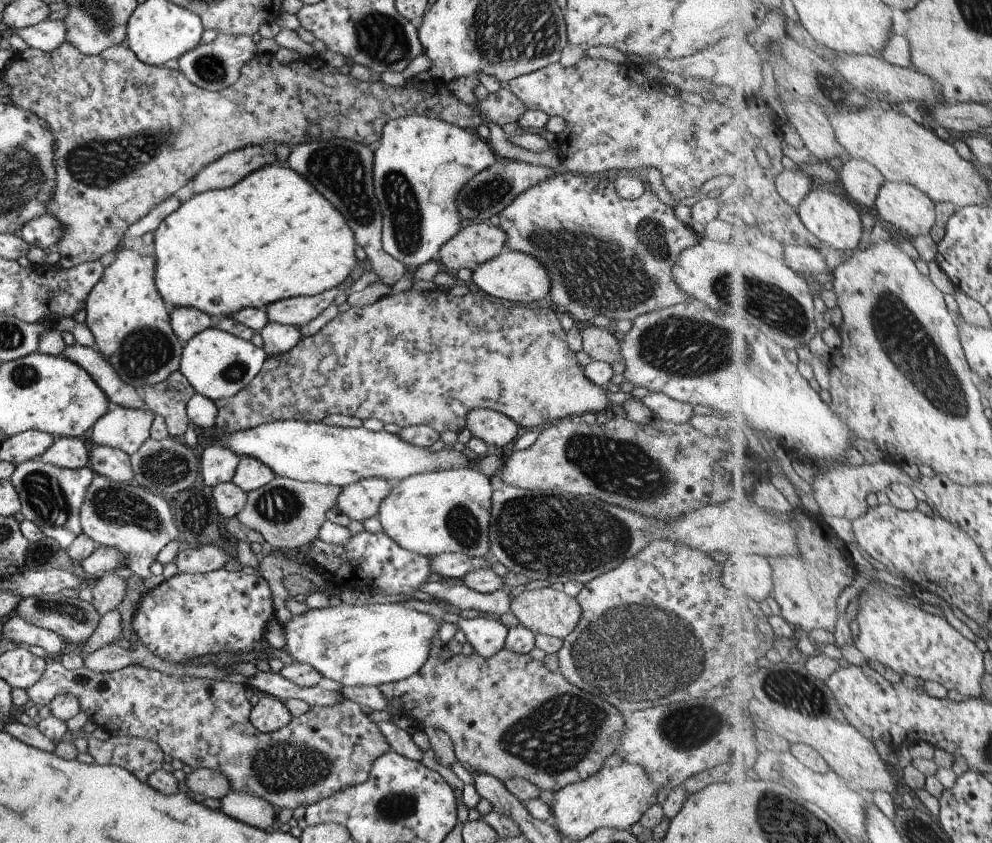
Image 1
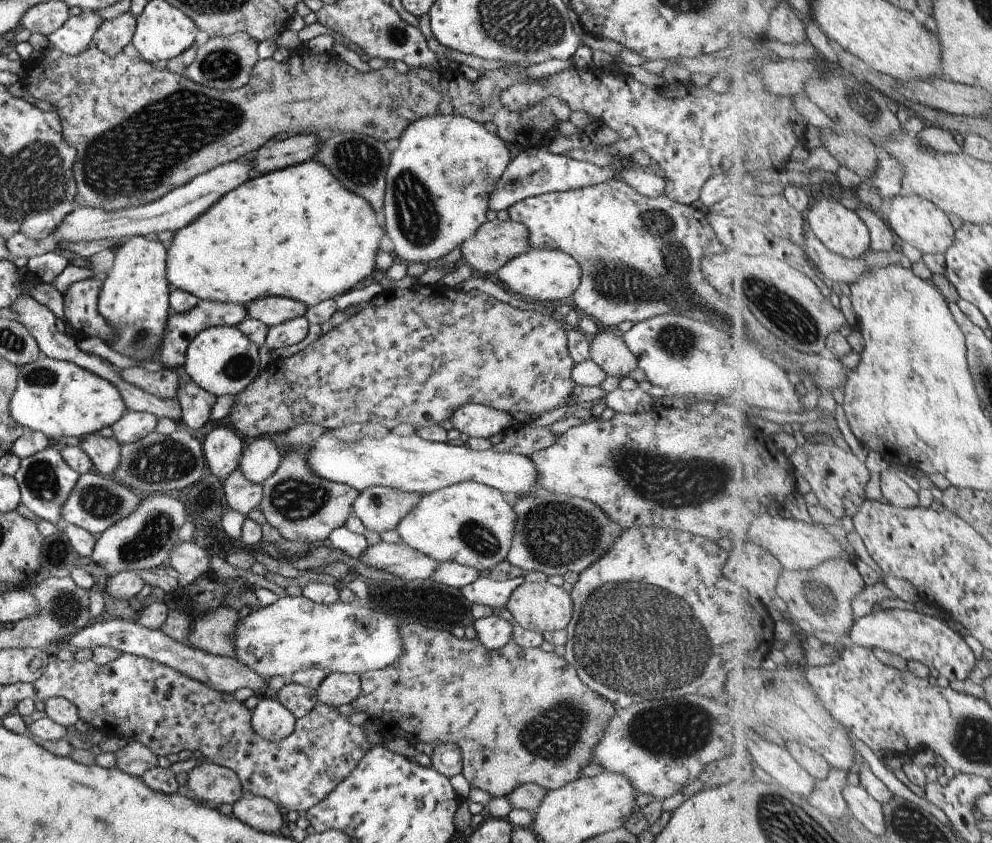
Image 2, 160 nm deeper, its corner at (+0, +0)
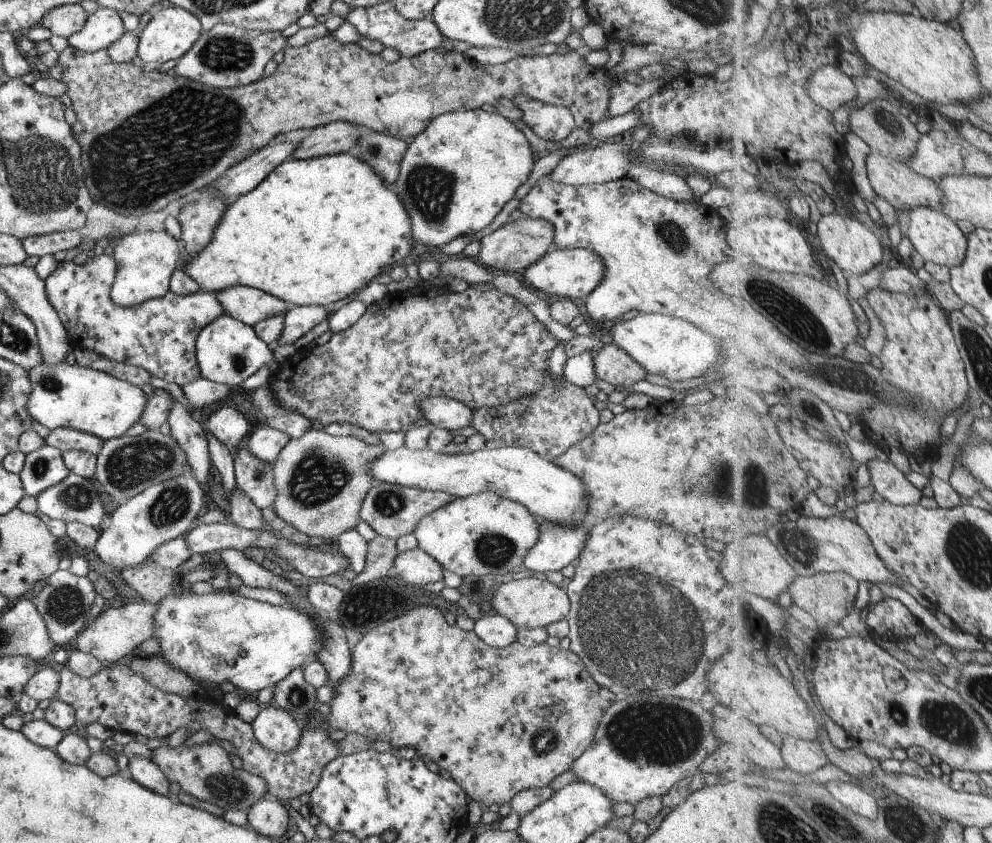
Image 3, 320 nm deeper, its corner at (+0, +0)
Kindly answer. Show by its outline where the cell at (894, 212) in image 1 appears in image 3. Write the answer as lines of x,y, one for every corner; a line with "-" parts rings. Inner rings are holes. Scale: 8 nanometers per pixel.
917,207
910,212
909,227
904,232
912,246
917,249
927,261
946,266
951,270
961,267
968,257
968,236
957,226
955,221
942,210
933,207

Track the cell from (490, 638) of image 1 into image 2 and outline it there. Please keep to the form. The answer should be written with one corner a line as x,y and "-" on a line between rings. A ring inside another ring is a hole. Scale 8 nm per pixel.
494,614
475,619
472,623
476,638
487,650
501,648
512,638
513,624

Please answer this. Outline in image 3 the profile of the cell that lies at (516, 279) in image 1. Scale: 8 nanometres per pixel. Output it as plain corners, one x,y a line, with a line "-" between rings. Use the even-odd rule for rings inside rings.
562,248
549,250
536,263
524,269
518,277
529,288
546,292
551,296
577,300
585,298
604,277
605,265
602,258
592,250
584,248

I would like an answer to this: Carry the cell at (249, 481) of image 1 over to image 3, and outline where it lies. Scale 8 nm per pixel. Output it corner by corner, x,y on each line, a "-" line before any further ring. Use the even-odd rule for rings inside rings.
261,424
249,436
247,448
254,457
261,459
264,463
272,464
289,439
284,432

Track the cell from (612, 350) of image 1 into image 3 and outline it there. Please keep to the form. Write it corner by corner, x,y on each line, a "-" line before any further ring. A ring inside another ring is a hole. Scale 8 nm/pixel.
613,343
595,348
593,370
597,379
601,379
612,388
622,386
629,390
636,382
642,381
647,373
624,350

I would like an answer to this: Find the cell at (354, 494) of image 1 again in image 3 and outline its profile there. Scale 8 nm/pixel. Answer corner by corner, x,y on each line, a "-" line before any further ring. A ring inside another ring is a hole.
377,482
372,485
365,495
360,506
360,520
365,521
379,536
399,538
411,533
416,524
434,510
440,509
444,504
451,502
453,495
420,488
399,487
386,482

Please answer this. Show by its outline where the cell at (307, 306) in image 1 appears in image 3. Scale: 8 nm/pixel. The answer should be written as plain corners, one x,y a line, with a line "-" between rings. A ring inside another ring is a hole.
233,285
213,293
223,313
252,327
269,315
285,314
289,306
277,297
241,285

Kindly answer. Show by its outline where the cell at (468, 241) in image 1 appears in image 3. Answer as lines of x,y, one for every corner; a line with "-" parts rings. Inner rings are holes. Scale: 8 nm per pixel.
527,217
506,222
504,226
479,240
481,248
477,260
480,265
494,273
515,273
519,277
524,269
536,263
545,253
555,248
553,235
554,226
548,220

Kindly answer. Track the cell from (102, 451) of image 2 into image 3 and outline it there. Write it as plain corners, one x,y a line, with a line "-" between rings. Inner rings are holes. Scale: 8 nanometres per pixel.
67,427
51,429
43,440
45,445
58,451
73,449
85,451
95,456
101,446
100,438

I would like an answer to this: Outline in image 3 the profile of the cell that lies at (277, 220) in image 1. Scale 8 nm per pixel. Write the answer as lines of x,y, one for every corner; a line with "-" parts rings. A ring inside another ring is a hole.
350,152
336,155
323,155
308,159
290,158
276,166
256,187
249,192
239,195
226,206
225,212
213,231
212,239
203,250
197,253
195,259
184,264
184,271
200,286
200,290
212,293
224,288
241,285
253,287
268,295
277,297
288,306
323,305
333,306
340,304
353,296
353,292
361,286
368,284
381,271
387,271
393,266
403,265
405,257
411,252
414,238
410,231
410,218
406,213
404,204
397,193
393,192
393,186
388,184
378,175
371,165
364,160
352,155

